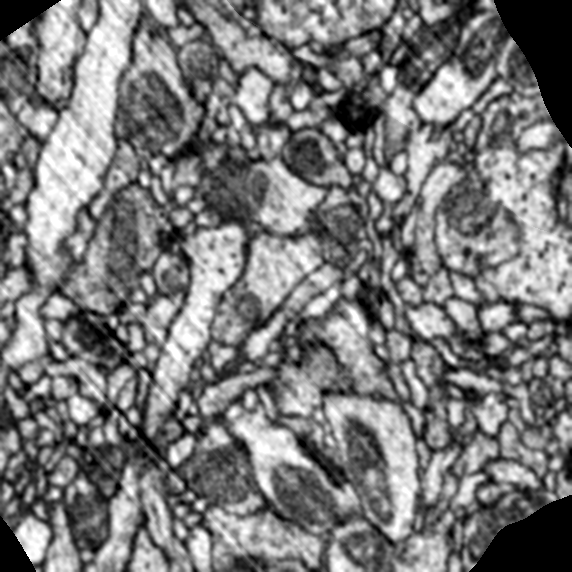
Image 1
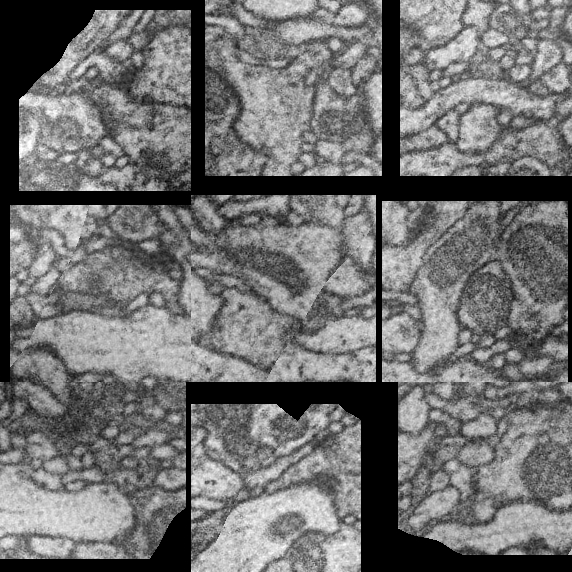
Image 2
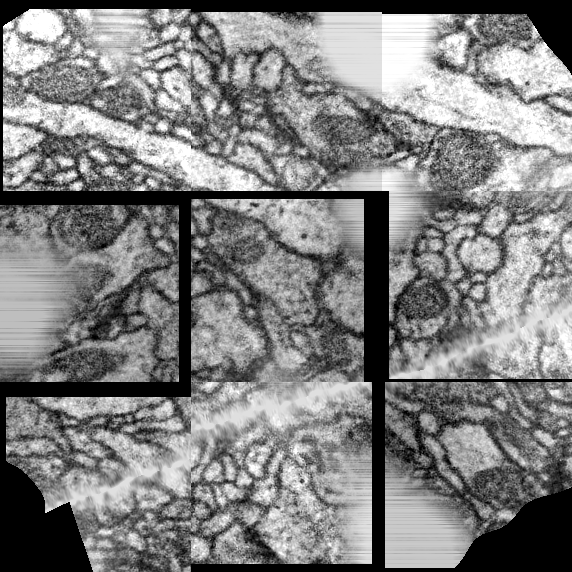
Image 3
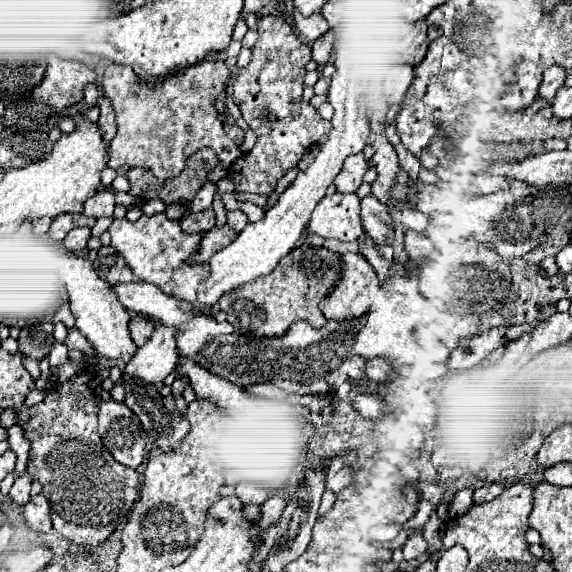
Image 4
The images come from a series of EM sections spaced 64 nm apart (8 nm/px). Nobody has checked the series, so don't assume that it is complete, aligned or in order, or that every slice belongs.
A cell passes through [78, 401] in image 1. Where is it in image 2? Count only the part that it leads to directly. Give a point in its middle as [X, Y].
[41, 400]

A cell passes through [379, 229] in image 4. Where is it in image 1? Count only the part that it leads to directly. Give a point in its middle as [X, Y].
[356, 158]

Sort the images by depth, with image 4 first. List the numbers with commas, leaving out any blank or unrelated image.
4, 2, 3, 1

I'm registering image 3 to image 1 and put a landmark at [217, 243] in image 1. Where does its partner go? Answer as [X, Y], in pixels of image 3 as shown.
[313, 216]

